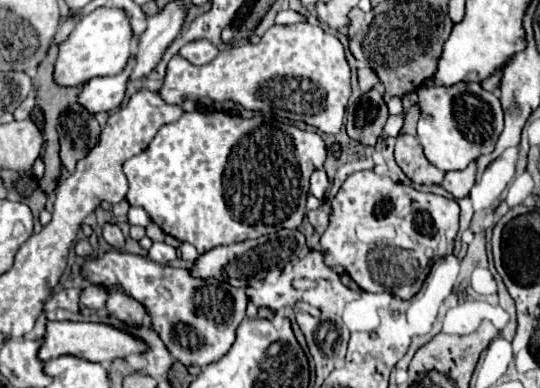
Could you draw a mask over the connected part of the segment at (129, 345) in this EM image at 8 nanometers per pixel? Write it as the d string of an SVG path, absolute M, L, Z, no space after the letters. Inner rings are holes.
M47 322L47 334L39 348L39 358L51 360L61 354L73 354L89 362L111 362L115 358L125 358L135 352L147 352L149 344L141 338L133 338L129 332L119 330L103 322Z

